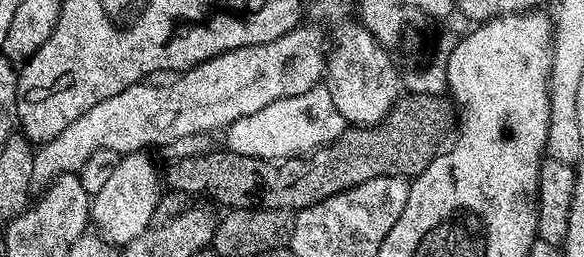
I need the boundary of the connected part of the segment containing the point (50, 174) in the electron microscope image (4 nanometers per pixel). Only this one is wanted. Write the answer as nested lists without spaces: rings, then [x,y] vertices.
[[[299,27],[288,31],[281,41],[273,41],[271,45],[260,43],[216,55],[192,69],[179,72],[176,77],[178,81],[170,81],[167,85],[139,83],[128,87],[120,91],[120,95],[112,95],[112,99],[96,103],[96,107],[88,107],[88,111],[84,111],[80,119],[72,119],[72,123],[68,123],[68,127],[64,127],[64,131],[60,131],[56,139],[41,142],[34,149],[31,186],[45,187],[64,173],[77,174],[89,156],[101,148],[123,155],[149,150],[149,145],[170,147],[175,141],[182,141],[185,137],[198,137],[202,133],[212,132],[213,129],[225,131],[232,123],[236,123],[236,119],[256,115],[260,107],[266,107],[276,99],[286,99],[315,88],[323,80],[327,60],[324,49],[322,53],[321,31]]]

